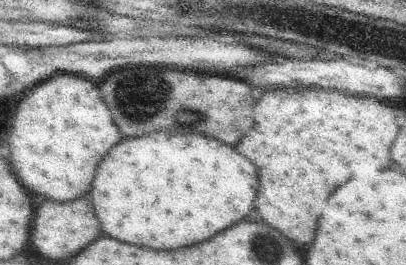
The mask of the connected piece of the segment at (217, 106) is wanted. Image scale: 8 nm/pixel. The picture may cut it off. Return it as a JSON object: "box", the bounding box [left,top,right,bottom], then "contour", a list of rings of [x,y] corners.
{"box":[100,65,257,147],"contour":[[[157,65],[127,67],[108,75],[100,93],[123,138],[133,139],[153,131],[171,135],[199,133],[235,147],[253,127],[251,111],[257,100],[253,97],[253,87],[243,79]]]}

